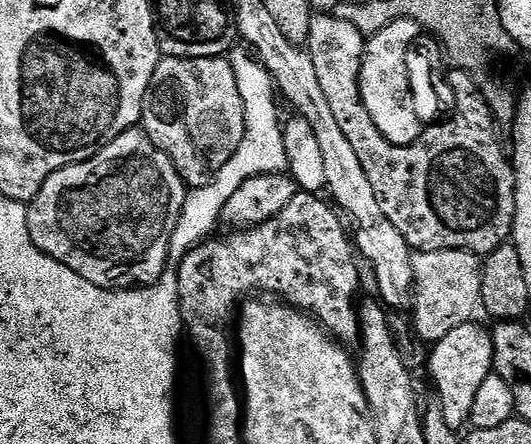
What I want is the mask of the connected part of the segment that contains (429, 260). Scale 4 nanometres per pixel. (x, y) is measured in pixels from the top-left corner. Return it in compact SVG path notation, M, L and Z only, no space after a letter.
M442 249L441 251L419 251L411 258L413 265L413 306L415 325L413 331L424 343L445 339L453 327L461 327L479 313L482 264L470 249Z

